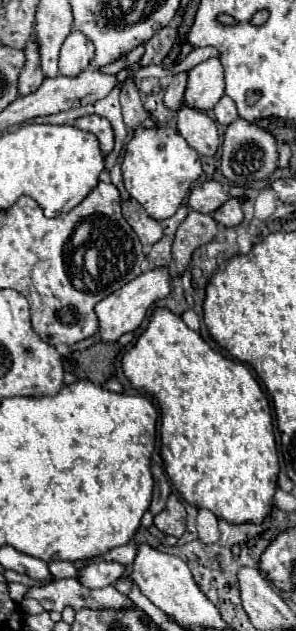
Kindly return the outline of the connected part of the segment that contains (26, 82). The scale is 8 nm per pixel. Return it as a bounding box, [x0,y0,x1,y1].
[18,40,44,96]

